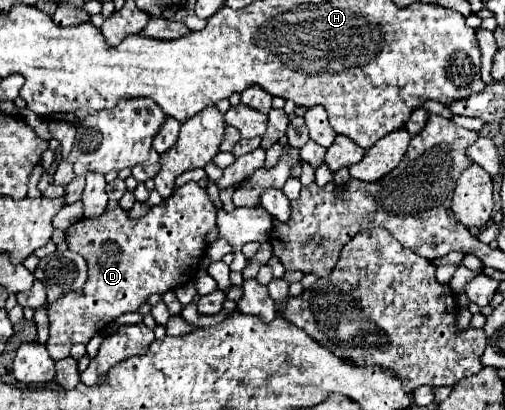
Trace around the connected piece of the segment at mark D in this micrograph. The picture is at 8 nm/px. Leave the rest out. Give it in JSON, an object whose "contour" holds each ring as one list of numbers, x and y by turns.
{"contour":[[195,181,179,187,163,207,151,207,141,219,131,219,129,211,107,209,97,219,81,219,67,229,67,245,83,255,89,277,83,289,73,291,49,305,49,355,59,361,69,357,73,343,89,339,107,327,115,317,133,313,151,293,167,293,195,279,207,249,207,233,217,227,217,209,205,189]]}

